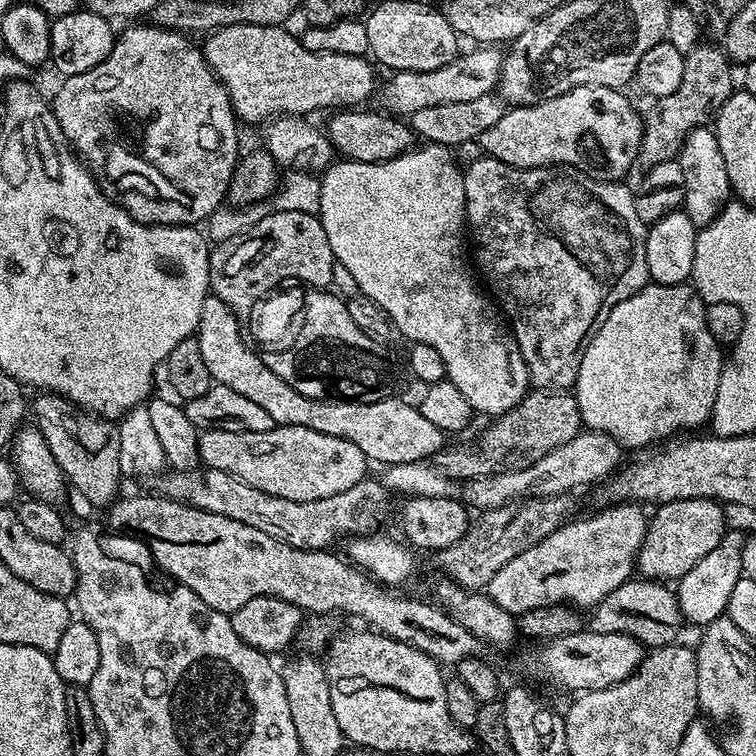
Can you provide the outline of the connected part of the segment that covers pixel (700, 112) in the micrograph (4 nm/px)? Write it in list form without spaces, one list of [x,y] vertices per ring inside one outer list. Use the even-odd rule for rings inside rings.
[[[700,42],[696,48],[690,50],[684,57],[682,83],[674,94],[666,94],[655,101],[656,104],[649,110],[648,116],[643,117],[644,143],[642,148],[643,159],[648,159],[649,165],[667,160],[677,159],[680,148],[689,132],[698,127],[707,125],[715,117],[716,112],[730,98],[734,91],[732,84],[733,65],[728,59],[723,47],[706,42]]]

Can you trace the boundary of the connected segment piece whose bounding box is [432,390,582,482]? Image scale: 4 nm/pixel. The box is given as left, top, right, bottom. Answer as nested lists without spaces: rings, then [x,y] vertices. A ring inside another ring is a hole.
[[[532,390],[522,402],[504,415],[498,416],[482,434],[482,438],[470,444],[447,447],[432,458],[437,468],[450,482],[476,480],[495,473],[516,471],[538,462],[558,446],[570,442],[582,430],[580,411],[575,397],[568,392]]]

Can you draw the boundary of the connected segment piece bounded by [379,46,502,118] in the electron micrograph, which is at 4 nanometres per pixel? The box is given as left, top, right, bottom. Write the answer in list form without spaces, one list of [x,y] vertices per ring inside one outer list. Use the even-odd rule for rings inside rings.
[[[476,46],[473,52],[466,51],[454,58],[448,66],[438,70],[422,70],[421,72],[398,72],[393,71],[388,77],[388,85],[379,93],[379,107],[385,113],[397,118],[410,118],[418,110],[423,110],[429,106],[442,106],[442,102],[471,102],[474,98],[482,98],[489,95],[499,85],[500,65],[502,63],[502,52],[496,46]]]

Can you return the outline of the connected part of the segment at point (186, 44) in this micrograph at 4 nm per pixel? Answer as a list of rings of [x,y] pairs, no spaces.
[[[128,26],[128,28],[123,33],[119,33],[118,39],[112,46],[112,53],[107,56],[102,63],[98,66],[94,66],[94,70],[86,70],[86,74],[74,74],[73,76],[63,77],[60,89],[56,92],[56,97],[51,97],[50,107],[52,113],[58,118],[60,127],[64,129],[64,135],[67,136],[69,144],[72,145],[77,156],[84,161],[87,169],[91,172],[93,178],[96,180],[97,186],[102,189],[104,195],[108,197],[109,200],[115,202],[119,208],[126,210],[126,214],[130,214],[138,222],[143,224],[186,224],[189,226],[199,225],[201,222],[207,221],[209,216],[212,216],[221,207],[220,204],[223,200],[226,200],[228,196],[228,186],[232,183],[232,175],[236,172],[236,165],[241,159],[242,151],[240,152],[240,136],[236,133],[236,127],[238,127],[238,121],[236,118],[236,111],[232,109],[232,103],[228,97],[228,91],[224,88],[224,83],[212,72],[212,68],[206,62],[203,51],[199,47],[196,48],[191,44],[189,37],[183,32],[171,32],[169,28],[157,28],[155,26],[147,26],[148,28],[132,28],[136,26]]]

